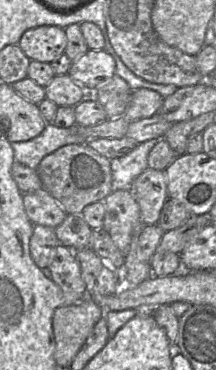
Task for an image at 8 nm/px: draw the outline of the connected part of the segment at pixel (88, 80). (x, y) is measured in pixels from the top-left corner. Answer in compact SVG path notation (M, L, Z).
M88 50L72 61L69 76L83 88L97 88L115 75L116 63L105 50Z

